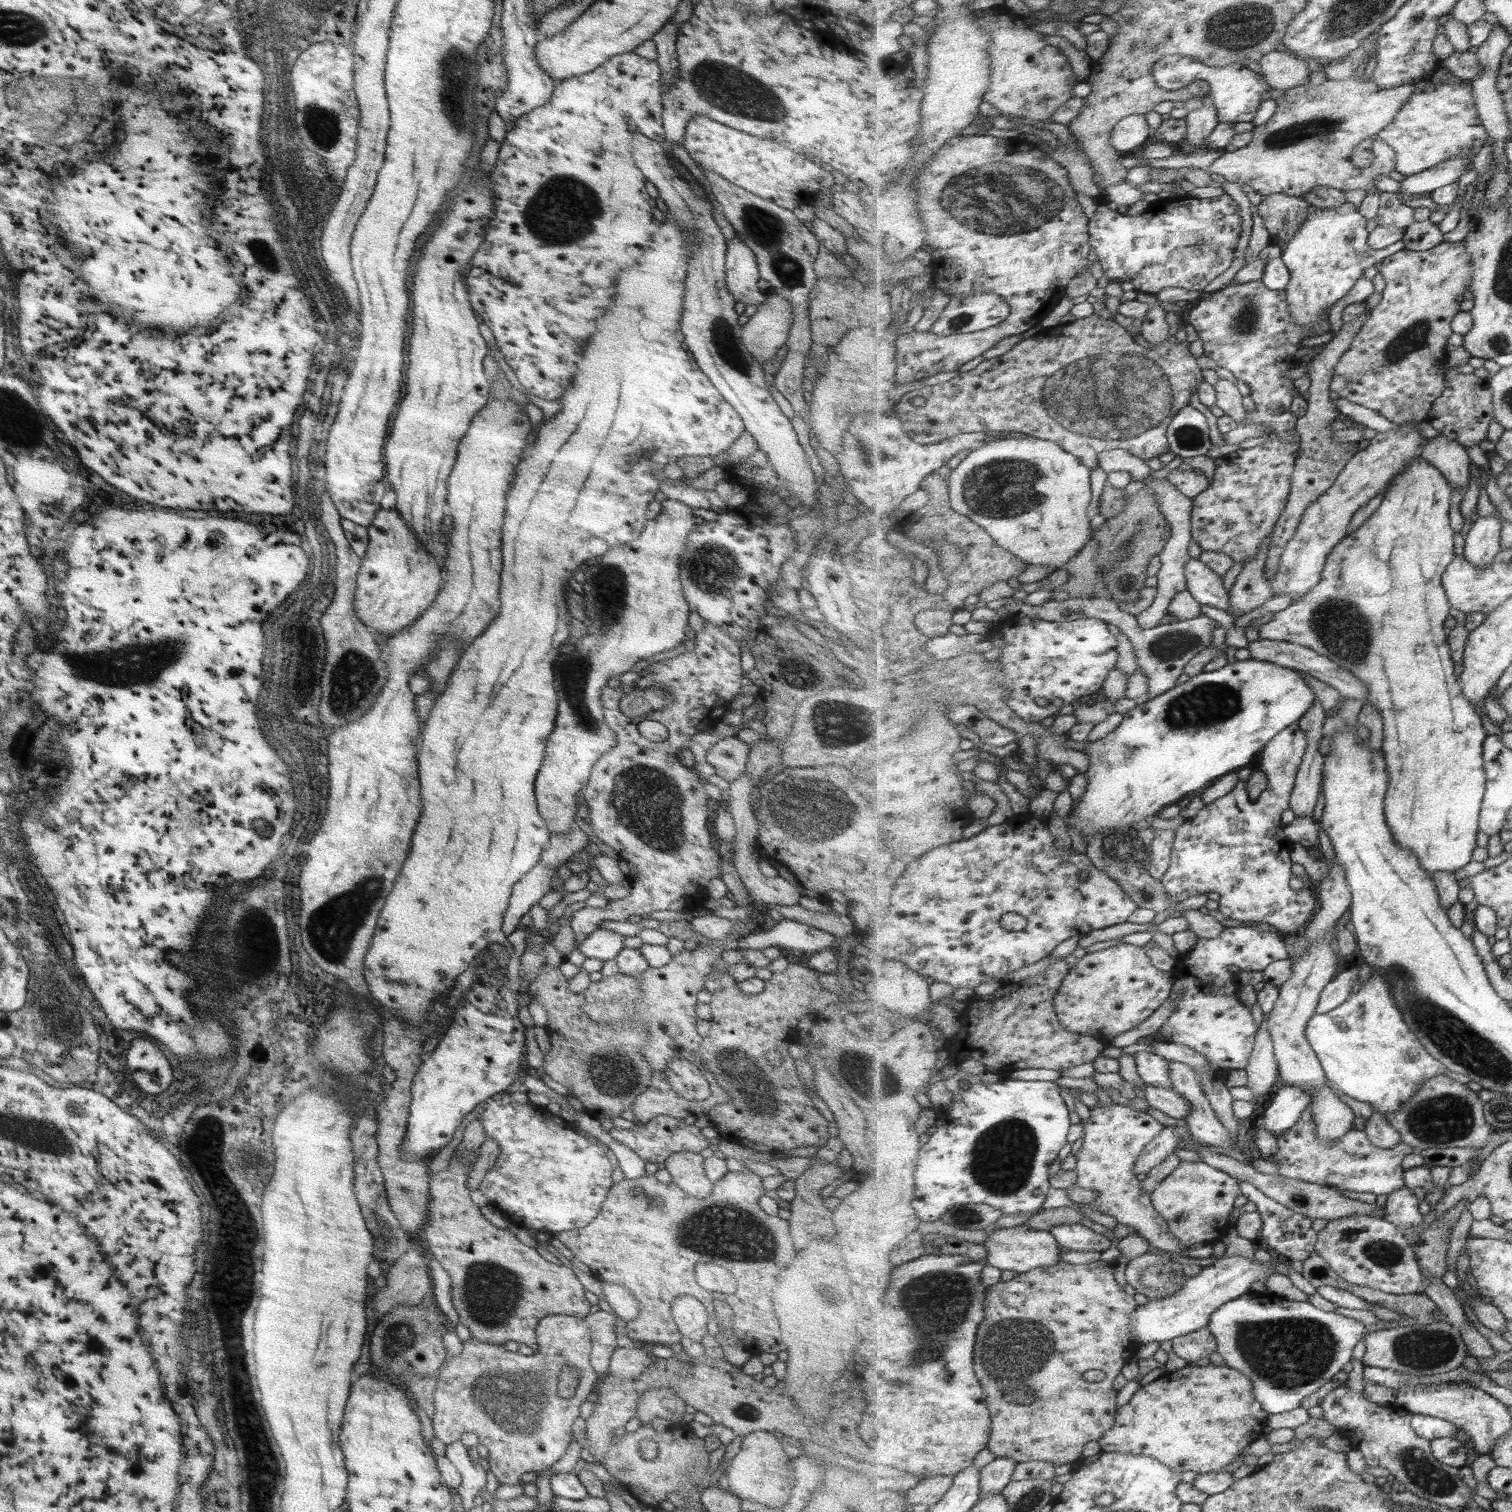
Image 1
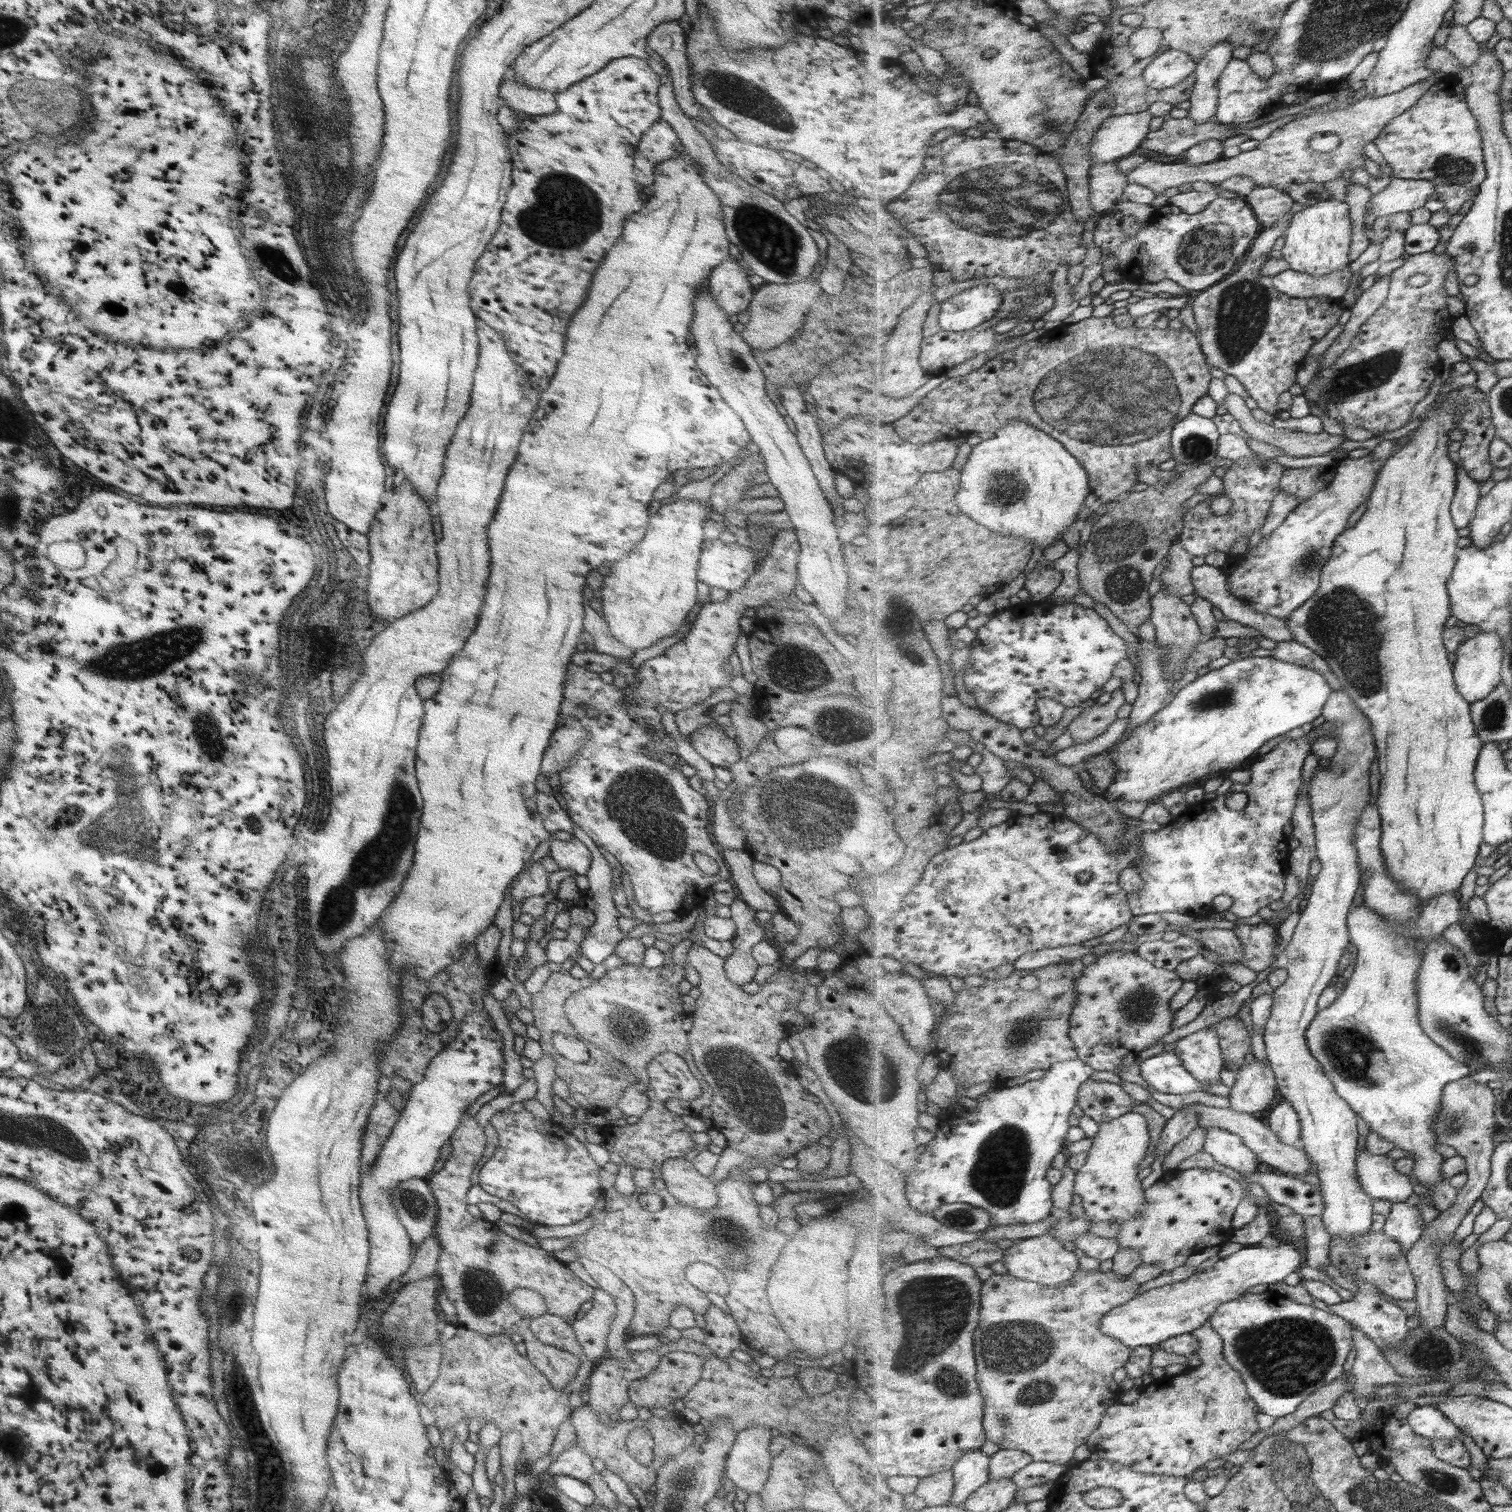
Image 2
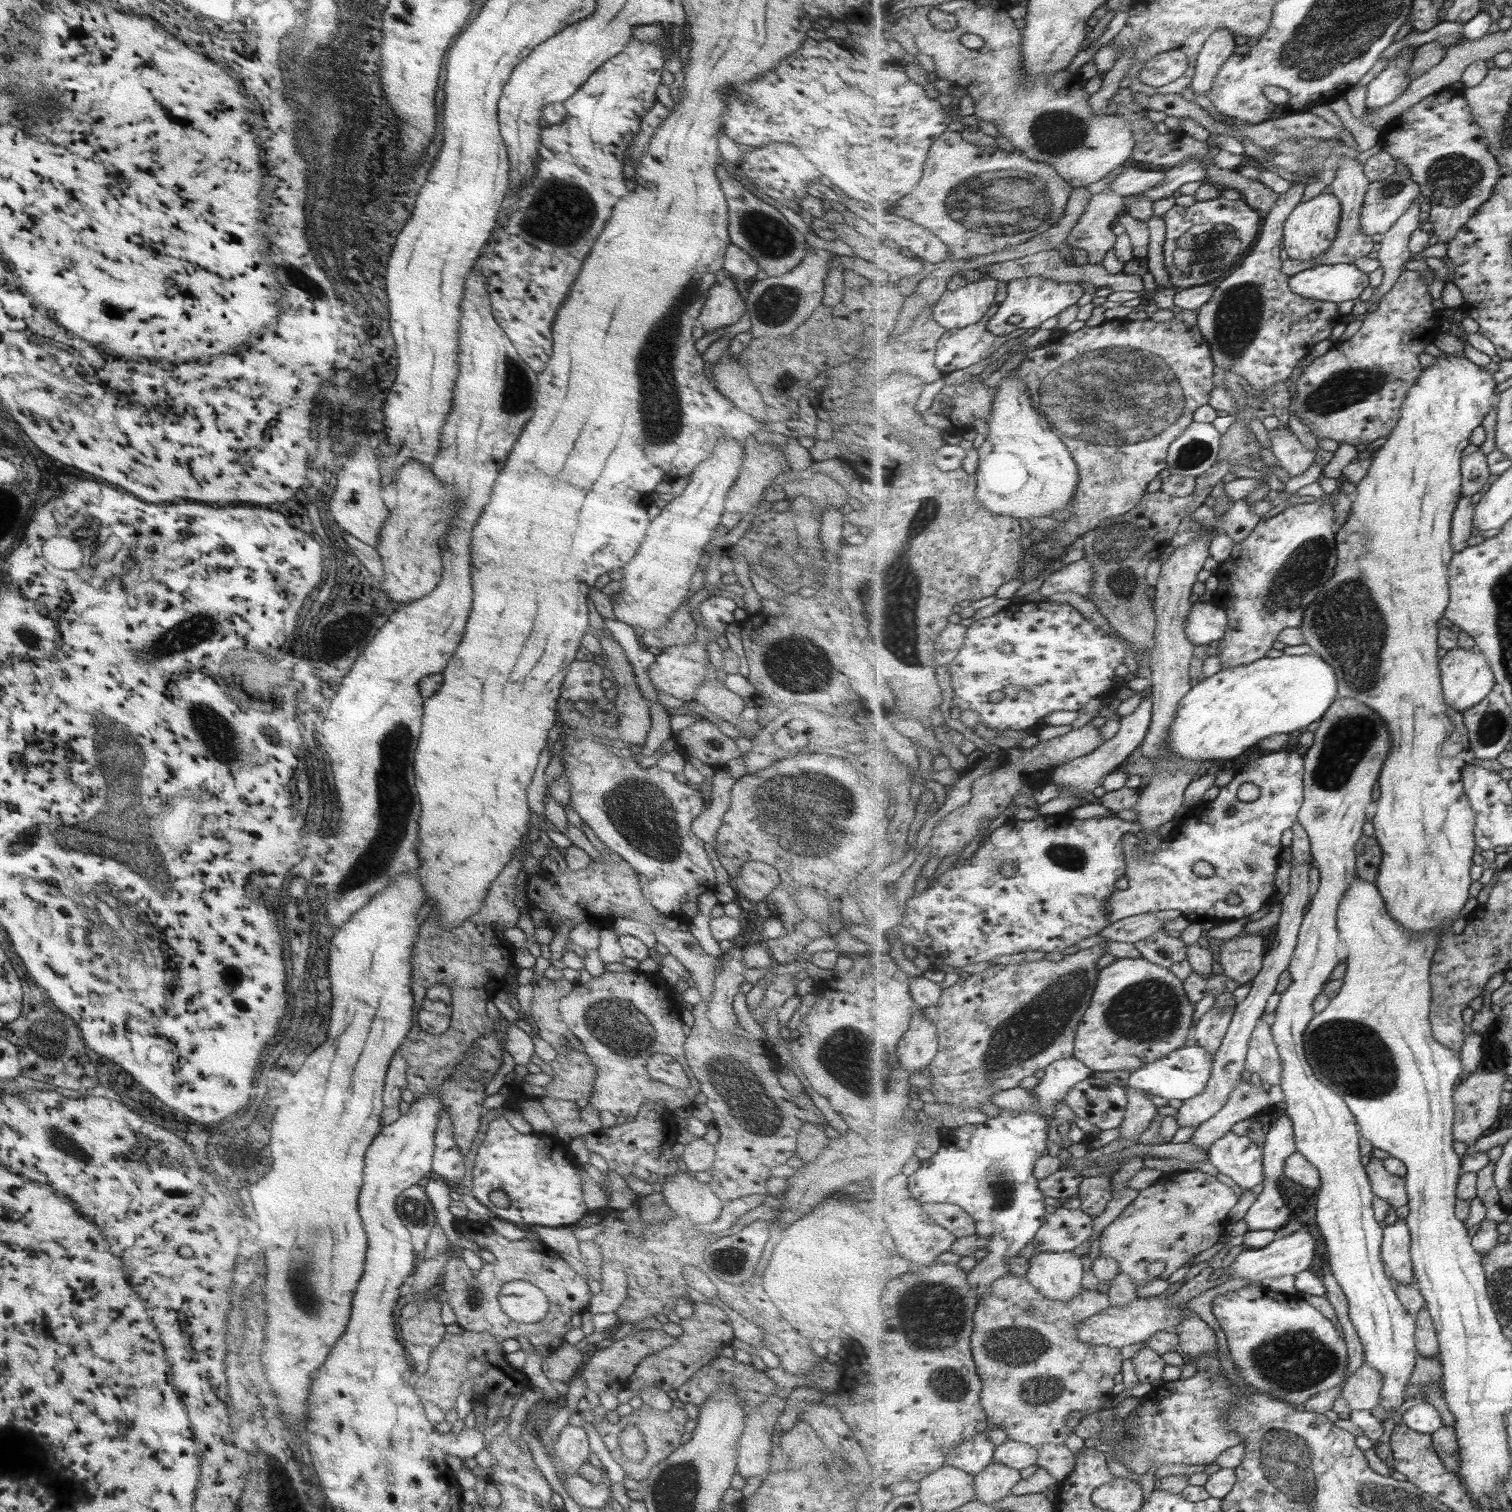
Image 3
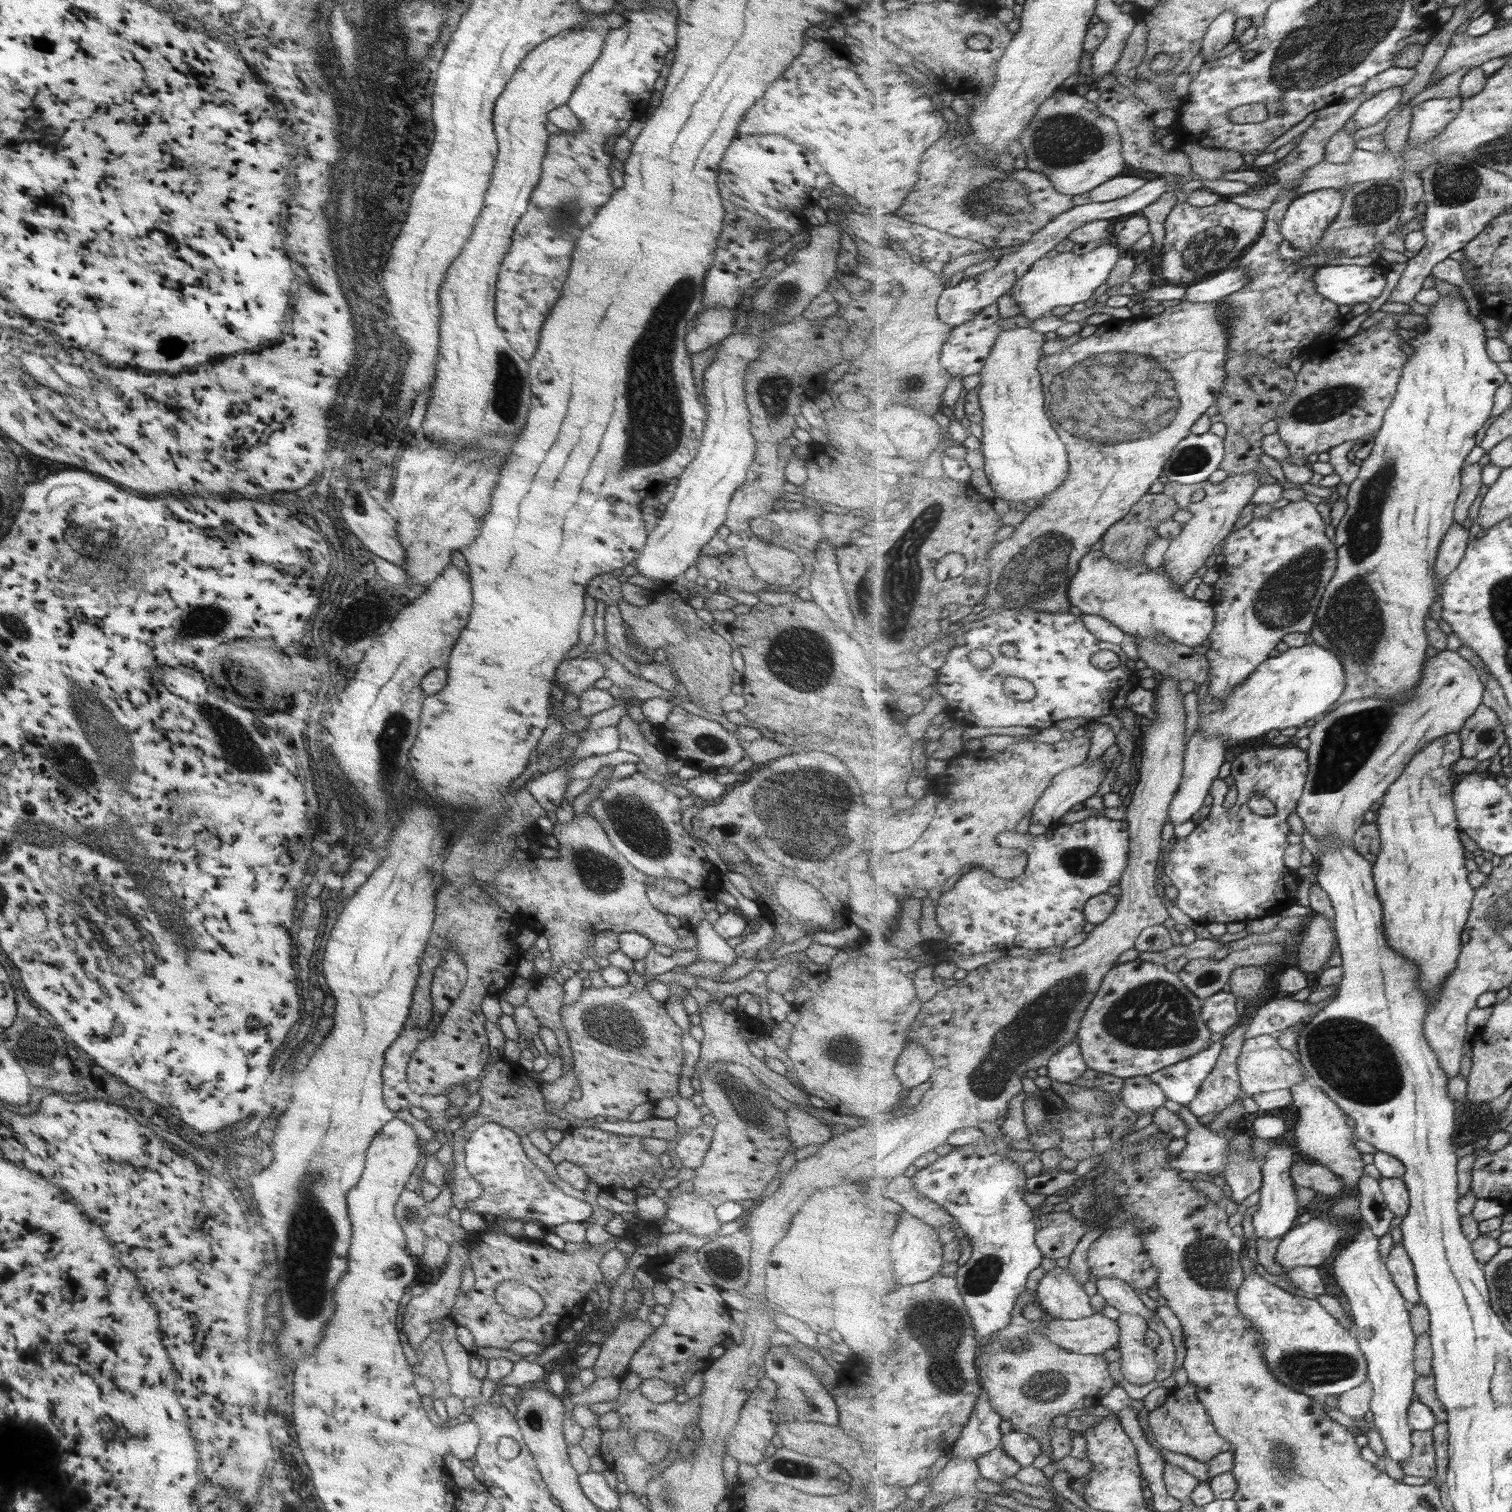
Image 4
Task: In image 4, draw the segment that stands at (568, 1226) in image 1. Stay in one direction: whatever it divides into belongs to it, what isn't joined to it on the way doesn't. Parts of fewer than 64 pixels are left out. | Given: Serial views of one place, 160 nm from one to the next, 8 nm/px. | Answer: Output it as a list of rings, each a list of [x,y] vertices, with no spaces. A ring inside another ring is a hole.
[[[495,1123],[480,1124],[469,1135],[463,1150],[465,1168],[481,1186],[481,1194],[467,1202],[467,1212],[522,1220],[550,1228],[564,1222],[585,1222],[591,1214],[589,1204],[565,1195],[549,1182],[525,1156],[520,1139],[511,1129]]]

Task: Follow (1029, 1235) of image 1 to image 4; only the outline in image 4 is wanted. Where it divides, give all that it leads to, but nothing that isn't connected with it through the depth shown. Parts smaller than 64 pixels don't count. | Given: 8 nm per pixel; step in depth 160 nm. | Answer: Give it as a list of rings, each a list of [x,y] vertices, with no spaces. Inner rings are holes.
[[[1068,1266],[1048,1270],[1035,1291],[1041,1309],[1058,1318],[1081,1320],[1095,1314],[1083,1283]]]

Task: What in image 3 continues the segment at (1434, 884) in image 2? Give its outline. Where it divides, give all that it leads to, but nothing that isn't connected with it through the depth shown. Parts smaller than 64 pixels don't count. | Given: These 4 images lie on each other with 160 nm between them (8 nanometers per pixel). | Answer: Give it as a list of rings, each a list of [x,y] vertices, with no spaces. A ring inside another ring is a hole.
[[[1444,353],[1447,357],[1435,359],[1431,367],[1424,370],[1416,386],[1408,392],[1408,398],[1402,406],[1400,422],[1390,433],[1387,441],[1381,446],[1380,450],[1373,455],[1371,465],[1366,475],[1356,484],[1356,490],[1353,492],[1352,509],[1347,522],[1337,527],[1337,551],[1338,564],[1335,568],[1335,576],[1331,578],[1330,583],[1325,586],[1323,592],[1317,595],[1317,600],[1307,608],[1305,620],[1300,629],[1304,632],[1306,642],[1310,643],[1315,653],[1319,654],[1325,662],[1333,665],[1339,681],[1338,693],[1341,697],[1349,697],[1372,708],[1381,719],[1387,722],[1387,728],[1391,735],[1391,750],[1389,756],[1383,763],[1380,772],[1378,785],[1380,786],[1380,797],[1376,800],[1376,814],[1373,817],[1372,824],[1376,829],[1376,837],[1384,852],[1382,863],[1376,884],[1380,893],[1388,906],[1389,912],[1407,928],[1414,933],[1422,935],[1425,931],[1433,929],[1445,934],[1449,930],[1452,922],[1456,920],[1467,900],[1471,898],[1470,888],[1474,881],[1471,880],[1471,866],[1476,841],[1477,813],[1473,808],[1472,800],[1465,792],[1464,768],[1468,764],[1476,762],[1476,752],[1472,750],[1472,740],[1470,739],[1468,724],[1465,722],[1464,713],[1459,709],[1448,705],[1445,693],[1441,688],[1441,667],[1439,658],[1440,647],[1440,625],[1439,620],[1444,617],[1449,607],[1452,591],[1449,586],[1449,566],[1452,559],[1457,554],[1451,544],[1452,520],[1456,511],[1458,502],[1462,494],[1462,458],[1465,446],[1469,446],[1469,436],[1473,430],[1481,426],[1483,418],[1487,414],[1492,414],[1491,396],[1496,394],[1498,386],[1493,378],[1493,372],[1485,369],[1485,366],[1477,366],[1466,357],[1455,357],[1454,355]]]

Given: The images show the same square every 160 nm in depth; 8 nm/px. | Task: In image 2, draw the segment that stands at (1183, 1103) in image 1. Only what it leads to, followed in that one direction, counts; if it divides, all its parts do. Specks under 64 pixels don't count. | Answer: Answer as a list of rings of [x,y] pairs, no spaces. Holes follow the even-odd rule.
[[[1191,1104],[1182,1106],[1179,1110],[1186,1110],[1186,1108],[1192,1108],[1194,1112],[1200,1114],[1199,1127],[1222,1128],[1241,1136],[1244,1139],[1244,1143],[1253,1150],[1253,1153],[1261,1159],[1263,1164],[1279,1169],[1283,1174],[1294,1173],[1303,1178],[1309,1175],[1309,1168],[1311,1168],[1312,1163],[1307,1152],[1304,1152],[1303,1146],[1285,1144],[1279,1138],[1279,1135],[1269,1125],[1267,1126],[1263,1120],[1259,1120],[1259,1118],[1255,1118],[1255,1116],[1250,1114],[1233,1110],[1231,1107],[1217,1108],[1217,1106],[1205,1106],[1205,1104]]]

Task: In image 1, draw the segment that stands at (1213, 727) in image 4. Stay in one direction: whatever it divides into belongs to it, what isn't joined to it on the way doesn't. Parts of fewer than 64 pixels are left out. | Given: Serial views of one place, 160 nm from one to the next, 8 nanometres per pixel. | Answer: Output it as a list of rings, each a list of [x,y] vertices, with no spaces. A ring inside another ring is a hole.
[[[1250,657],[1243,661],[1226,664],[1223,668],[1213,672],[1203,672],[1198,676],[1191,677],[1187,682],[1178,685],[1170,692],[1165,692],[1165,695],[1161,694],[1140,705],[1137,704],[1122,714],[1122,721],[1114,731],[1111,731],[1104,739],[1089,742],[1087,747],[1084,748],[1084,751],[1090,758],[1090,767],[1085,772],[1086,791],[1080,796],[1080,801],[1070,814],[1069,825],[1080,830],[1080,834],[1087,841],[1090,834],[1096,834],[1099,831],[1107,831],[1107,829],[1117,830],[1119,827],[1125,827],[1144,820],[1147,816],[1156,816],[1157,818],[1157,814],[1160,814],[1169,805],[1177,803],[1184,797],[1201,792],[1208,786],[1211,786],[1221,776],[1229,774],[1229,772],[1237,772],[1251,765],[1253,763],[1253,756],[1257,752],[1262,752],[1263,748],[1290,724],[1297,723],[1298,720],[1301,720],[1301,717],[1316,700],[1316,695],[1313,693],[1311,686],[1309,686],[1309,681],[1305,681],[1305,677],[1301,677],[1296,669],[1285,668],[1269,661],[1255,660]]]

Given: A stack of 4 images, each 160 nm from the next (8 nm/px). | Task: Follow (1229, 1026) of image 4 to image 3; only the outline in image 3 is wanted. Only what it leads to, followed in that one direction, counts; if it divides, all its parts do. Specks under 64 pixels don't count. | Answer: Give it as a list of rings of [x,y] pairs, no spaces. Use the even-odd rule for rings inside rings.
[[[1212,1005],[1195,1025],[1193,1037],[1198,1043],[1197,1046],[1209,1051],[1215,1058],[1232,1024],[1233,1016],[1234,1010],[1225,1008],[1225,1011],[1223,1009],[1219,1013],[1217,1007]]]

